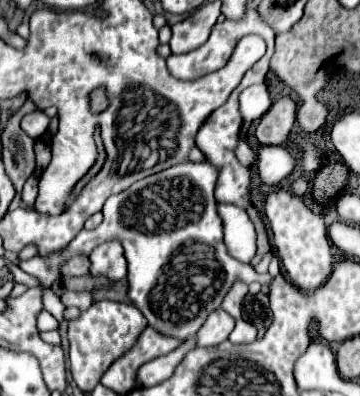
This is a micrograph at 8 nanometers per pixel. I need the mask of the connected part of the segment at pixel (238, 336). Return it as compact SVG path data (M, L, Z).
M243 319L237 321L233 333L229 335L229 341L233 341L233 343L253 343L255 339L257 339L257 329Z

